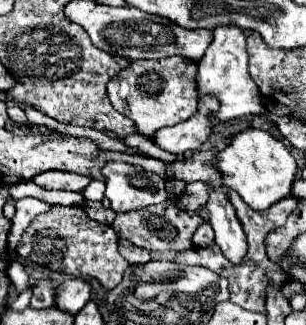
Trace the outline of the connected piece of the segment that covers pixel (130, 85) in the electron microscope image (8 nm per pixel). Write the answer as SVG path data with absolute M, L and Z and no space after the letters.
M181 56L161 60L135 60L107 84L107 96L117 112L131 118L137 128L153 138L159 128L175 126L197 110L197 64Z

